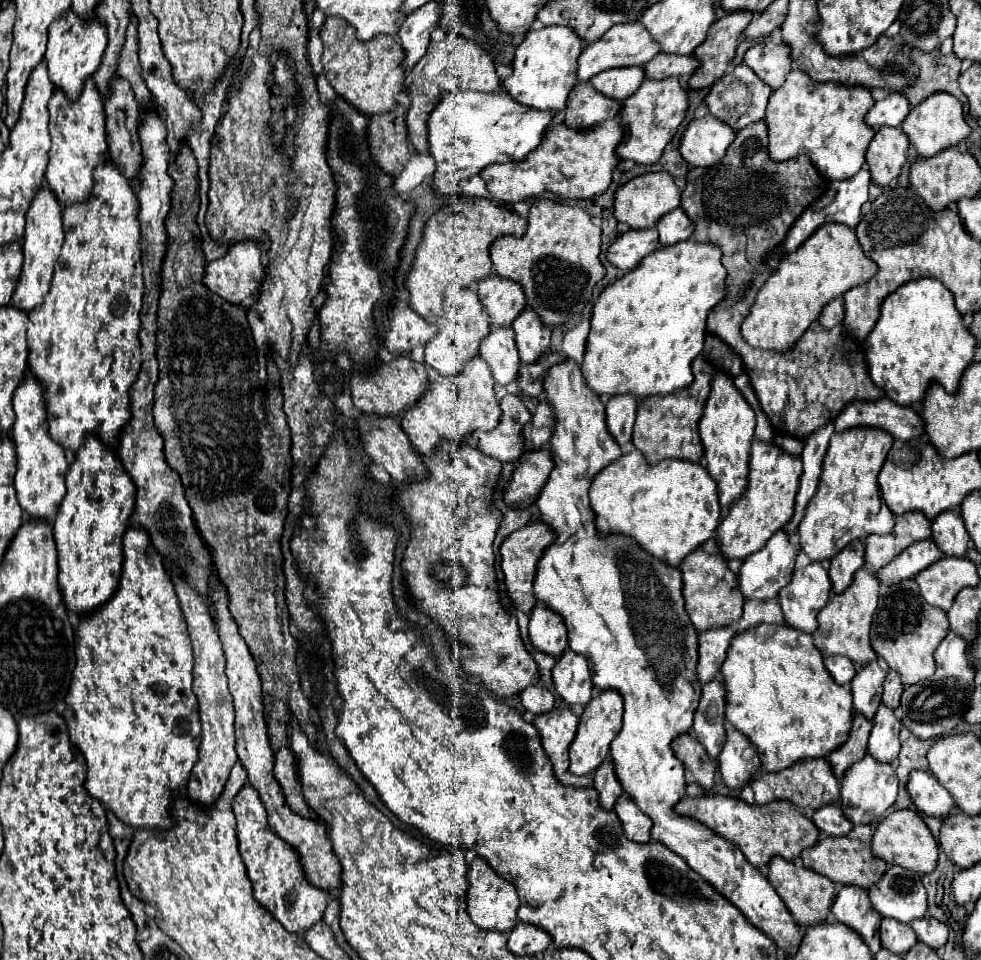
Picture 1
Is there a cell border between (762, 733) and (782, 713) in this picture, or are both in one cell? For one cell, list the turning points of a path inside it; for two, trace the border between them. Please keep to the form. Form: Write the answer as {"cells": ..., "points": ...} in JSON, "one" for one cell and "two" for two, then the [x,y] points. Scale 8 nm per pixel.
{"cells":"one","points":[[774,725]]}

